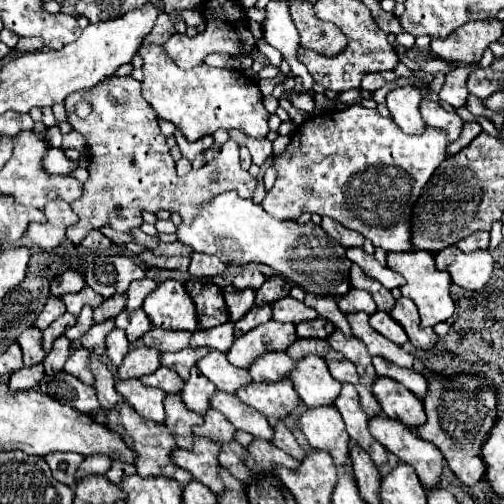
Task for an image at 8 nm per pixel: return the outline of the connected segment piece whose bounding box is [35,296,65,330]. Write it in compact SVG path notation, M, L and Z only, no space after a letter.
M49 296L43 312L37 316L35 320L35 326L45 330L53 320L57 320L61 314L65 314L65 304L61 302L61 298L55 298L55 296Z

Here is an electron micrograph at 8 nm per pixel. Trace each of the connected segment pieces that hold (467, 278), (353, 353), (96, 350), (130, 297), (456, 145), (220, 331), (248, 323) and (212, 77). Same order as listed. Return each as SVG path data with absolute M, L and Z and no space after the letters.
M455 246L435 254L435 260L439 270L449 270L457 286L473 292L485 288L485 284L491 280L495 264L489 250L475 250L471 254L463 254Z
M335 328L335 332L331 336L327 336L327 342L331 344L331 348L339 350L347 360L351 360L357 366L361 382L365 386L371 386L371 382L375 378L375 370L373 370L371 356L369 356L367 348L363 346L363 342L359 342L359 338L355 338L355 336L345 336L339 328Z
M105 320L105 322L101 322L101 324L93 324L93 326L79 338L79 340L81 340L81 346L83 346L85 350L89 350L91 354L95 354L95 356L103 354L103 352L105 352L105 336L107 336L107 332L111 332L113 326L115 326L113 320Z
M149 278L131 282L131 286L129 286L129 290L127 290L127 310L137 310L137 308L141 308L145 296L147 296L149 292L153 292L155 288L157 288L157 284L155 284L153 280L149 280Z
M476 121L465 122L461 135L458 140L450 143L447 147L447 155L455 155L465 146L467 146L474 138L483 131L481 125Z
M219 324L215 328L207 328L207 330L195 330L191 336L191 346L209 346L215 348L219 352L227 352L233 344L233 324Z
M255 304L239 322L235 322L235 336L241 336L267 320L271 320L271 304L267 304L267 306Z
M143 44L137 52L143 58L143 98L153 106L159 118L175 124L187 140L199 140L215 130L237 128L251 138L265 138L269 112L253 80L239 70L197 66L193 70L177 68L157 44Z

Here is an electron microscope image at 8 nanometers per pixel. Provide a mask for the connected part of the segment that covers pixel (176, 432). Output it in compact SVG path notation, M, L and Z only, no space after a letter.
M165 394L165 426L175 438L175 444L179 448L191 448L193 434L191 428L201 422L201 416L187 410L185 404L177 394Z

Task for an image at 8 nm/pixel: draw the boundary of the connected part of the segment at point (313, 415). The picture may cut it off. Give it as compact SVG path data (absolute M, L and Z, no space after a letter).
M335 406L307 408L299 416L299 428L313 448L331 454L335 464L345 464L349 456L349 434Z

